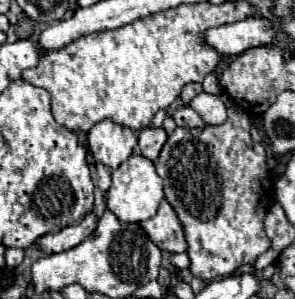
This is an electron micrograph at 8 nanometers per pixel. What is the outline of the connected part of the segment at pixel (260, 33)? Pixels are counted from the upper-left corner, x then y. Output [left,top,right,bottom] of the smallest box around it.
[203,17,277,57]

